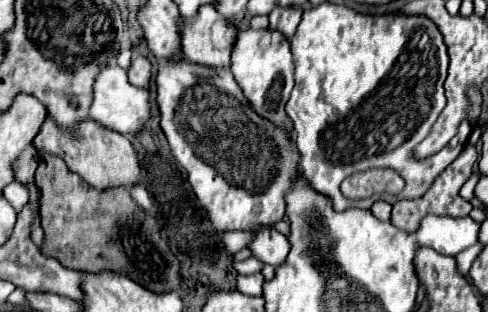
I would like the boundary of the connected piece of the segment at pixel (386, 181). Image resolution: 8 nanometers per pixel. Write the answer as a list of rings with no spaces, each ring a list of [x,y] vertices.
[[[379,168],[379,170],[367,170],[353,174],[351,178],[347,178],[341,184],[341,192],[345,198],[349,200],[359,200],[359,198],[369,198],[373,194],[381,194],[381,192],[389,192],[389,194],[399,194],[399,190],[403,190],[405,182],[399,174],[395,174],[393,170],[387,168]]]

